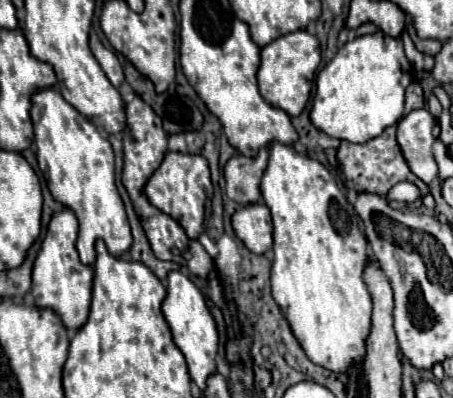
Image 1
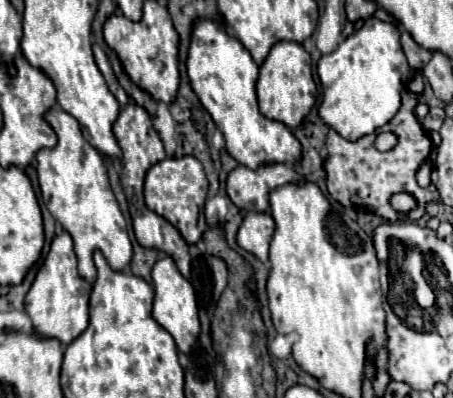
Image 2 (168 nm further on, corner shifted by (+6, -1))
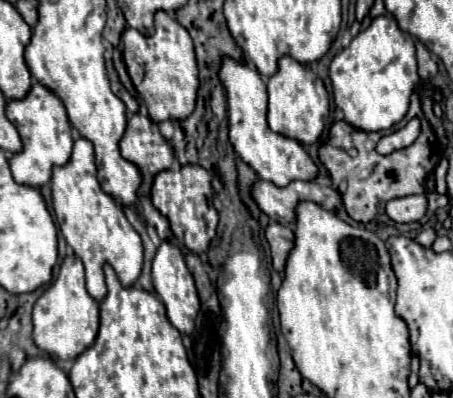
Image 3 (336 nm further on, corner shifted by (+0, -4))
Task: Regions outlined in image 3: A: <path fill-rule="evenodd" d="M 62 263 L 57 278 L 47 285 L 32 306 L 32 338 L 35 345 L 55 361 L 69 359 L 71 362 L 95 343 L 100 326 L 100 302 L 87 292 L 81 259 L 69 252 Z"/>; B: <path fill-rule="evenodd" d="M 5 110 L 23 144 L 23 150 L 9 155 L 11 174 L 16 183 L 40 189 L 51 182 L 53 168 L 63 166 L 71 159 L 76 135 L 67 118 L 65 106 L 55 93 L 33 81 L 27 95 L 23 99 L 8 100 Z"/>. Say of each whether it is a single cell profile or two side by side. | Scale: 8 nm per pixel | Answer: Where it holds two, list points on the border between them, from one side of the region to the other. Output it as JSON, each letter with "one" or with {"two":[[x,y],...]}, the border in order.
{"A":"one","B":"one"}

